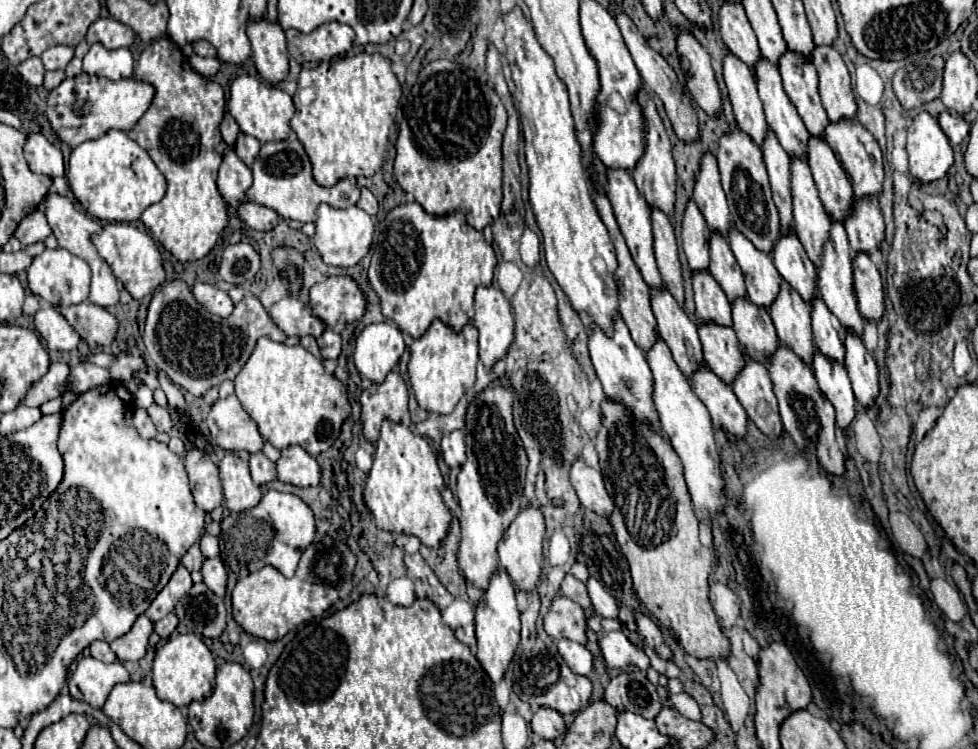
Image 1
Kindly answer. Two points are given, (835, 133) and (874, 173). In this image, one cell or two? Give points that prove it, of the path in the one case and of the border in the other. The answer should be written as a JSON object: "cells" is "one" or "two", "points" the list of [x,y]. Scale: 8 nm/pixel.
{"cells":"one","points":[[859,168]]}

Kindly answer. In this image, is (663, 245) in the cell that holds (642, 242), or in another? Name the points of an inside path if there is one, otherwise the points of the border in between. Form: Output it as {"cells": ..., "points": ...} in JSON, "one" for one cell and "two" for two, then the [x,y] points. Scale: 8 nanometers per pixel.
{"cells":"two","points":[[651,209],[651,219],[653,228],[653,251],[656,257],[656,264],[658,265],[658,270],[660,271],[661,279],[663,280],[664,286]]}

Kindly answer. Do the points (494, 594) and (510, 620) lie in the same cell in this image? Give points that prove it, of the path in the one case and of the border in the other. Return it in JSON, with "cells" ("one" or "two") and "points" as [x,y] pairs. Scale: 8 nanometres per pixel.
{"cells":"one","points":[[501,607]]}

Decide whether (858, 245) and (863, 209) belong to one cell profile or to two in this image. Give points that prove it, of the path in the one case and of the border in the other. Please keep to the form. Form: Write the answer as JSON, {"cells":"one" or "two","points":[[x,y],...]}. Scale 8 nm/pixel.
{"cells":"one","points":[[856,245],[852,228]]}

